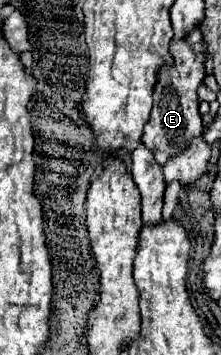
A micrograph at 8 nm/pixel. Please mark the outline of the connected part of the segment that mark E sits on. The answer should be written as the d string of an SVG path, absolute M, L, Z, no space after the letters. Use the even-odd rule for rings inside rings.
M187 38L181 40L171 40L169 52L173 56L171 66L163 66L157 72L157 84L153 88L153 108L151 108L151 118L145 124L143 132L143 142L149 150L155 152L157 162L163 166L173 154L181 152L187 144L189 138L197 136L203 132L203 122L199 114L199 98L197 98L197 88L205 78L205 64L203 64L203 52L195 54Z

